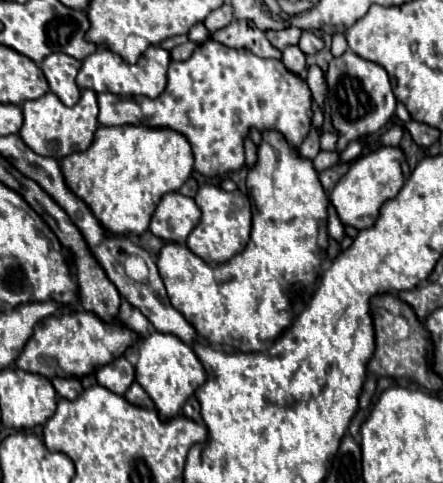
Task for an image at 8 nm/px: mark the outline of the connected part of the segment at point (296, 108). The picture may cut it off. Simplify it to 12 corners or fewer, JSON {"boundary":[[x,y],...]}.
{"boundary":[[206,40],[158,98],[98,94],[102,126],[174,128],[194,168],[244,166],[250,126],[302,144],[308,84]]}

